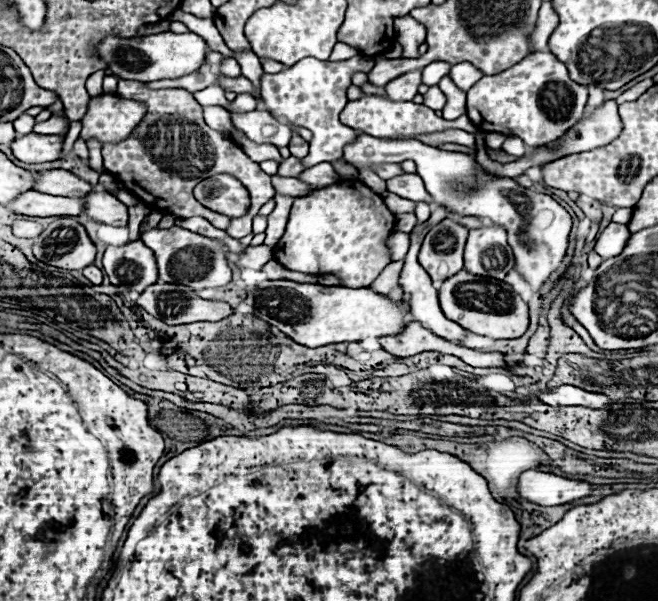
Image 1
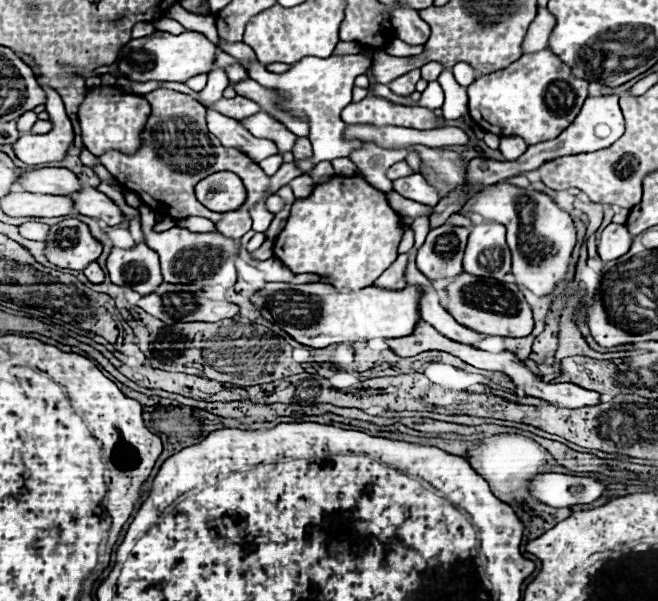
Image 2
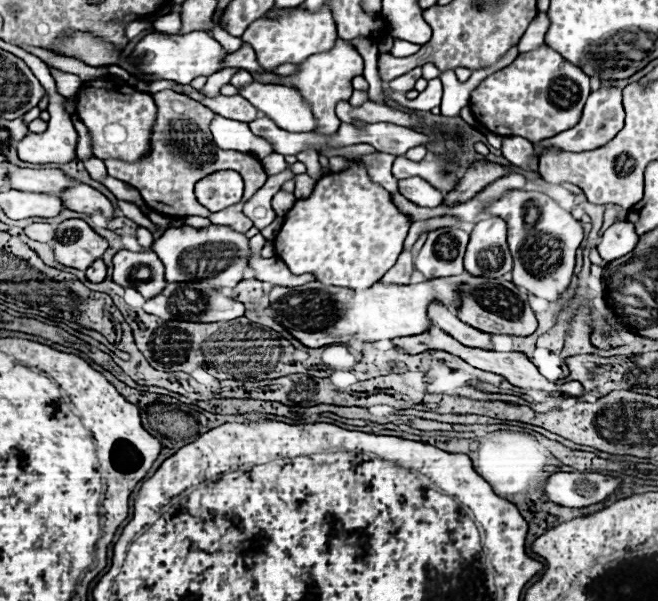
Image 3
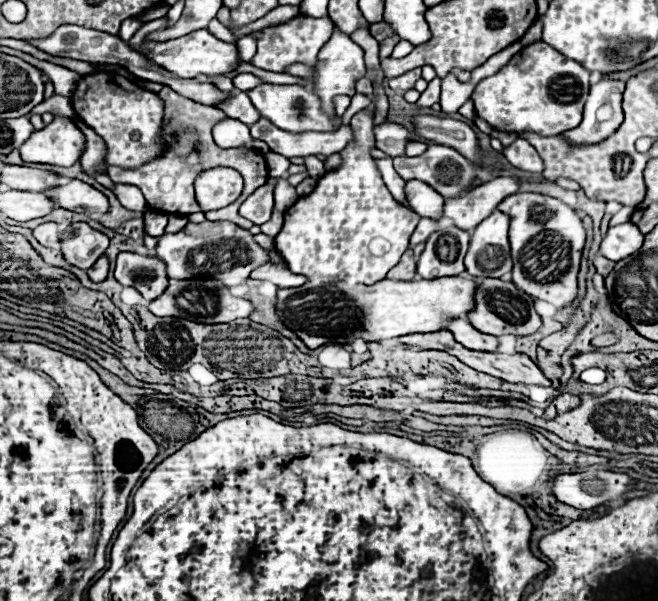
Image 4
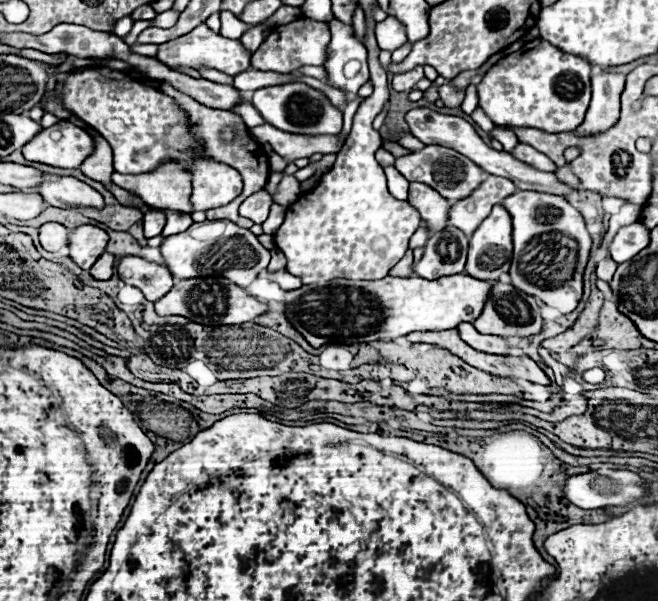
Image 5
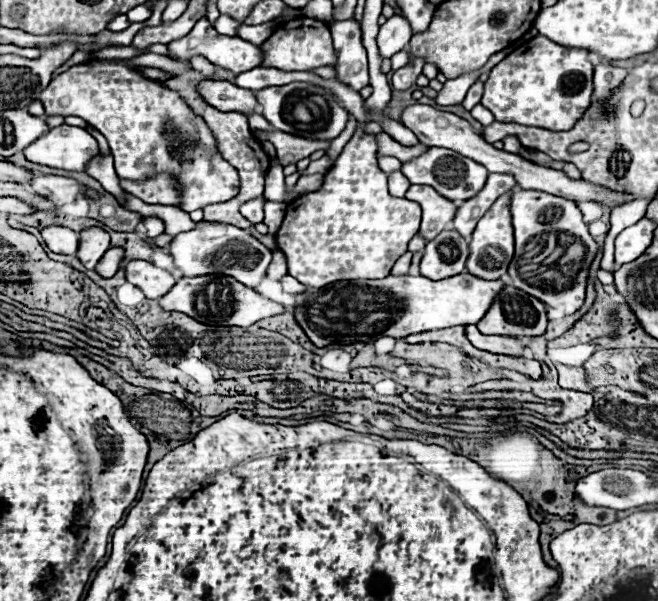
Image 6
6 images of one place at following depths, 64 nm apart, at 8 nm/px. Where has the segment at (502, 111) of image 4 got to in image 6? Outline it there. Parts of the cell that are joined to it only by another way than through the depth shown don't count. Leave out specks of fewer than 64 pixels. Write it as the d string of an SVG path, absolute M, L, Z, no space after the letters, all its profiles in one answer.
M536 36L508 54L498 62L488 80L484 82L482 106L486 106L498 122L514 122L524 126L538 126L546 130L570 130L586 112L592 98L592 62L588 60L588 50L582 48L562 48L546 36Z

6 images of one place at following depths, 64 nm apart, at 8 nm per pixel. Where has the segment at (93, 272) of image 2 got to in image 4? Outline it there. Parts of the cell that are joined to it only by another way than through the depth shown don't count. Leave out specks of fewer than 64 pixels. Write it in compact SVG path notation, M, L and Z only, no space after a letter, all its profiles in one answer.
M102 256L102 258L98 258L96 264L88 270L88 276L90 276L94 282L102 282L102 280L108 278L108 270L110 270L110 262L108 262L106 256Z

